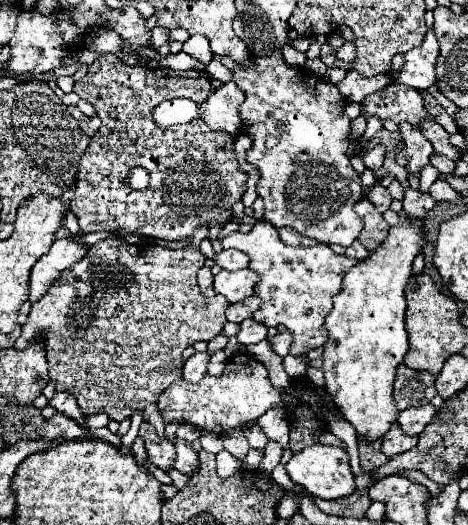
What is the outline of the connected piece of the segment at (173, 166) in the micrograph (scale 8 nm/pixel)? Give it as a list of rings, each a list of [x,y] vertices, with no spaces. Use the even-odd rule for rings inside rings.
[[[102,54],[92,62],[86,76],[74,84],[74,92],[80,98],[88,100],[102,120],[100,130],[90,138],[90,146],[82,154],[76,190],[70,202],[70,212],[78,218],[82,232],[112,230],[164,240],[188,240],[200,226],[224,226],[232,220],[232,206],[242,198],[248,182],[248,174],[238,168],[238,160],[234,154],[236,138],[224,132],[212,132],[212,128],[208,128],[200,118],[162,130],[150,116],[152,108],[158,102],[178,96],[190,98],[196,104],[204,104],[204,100],[212,94],[212,84],[206,76],[206,72],[196,70],[176,72],[170,68],[126,66],[122,60],[118,60],[118,56]],[[132,166],[142,166],[150,172],[150,184],[146,190],[132,190],[126,182],[126,174]]]

